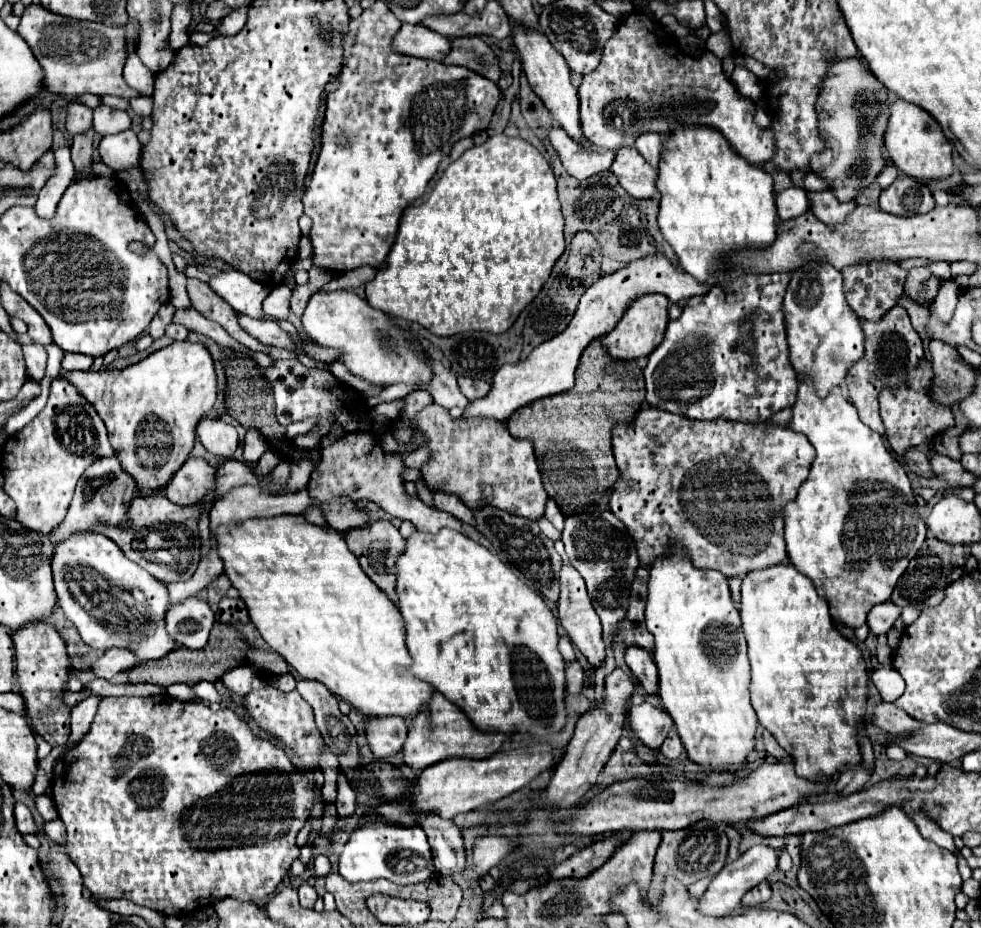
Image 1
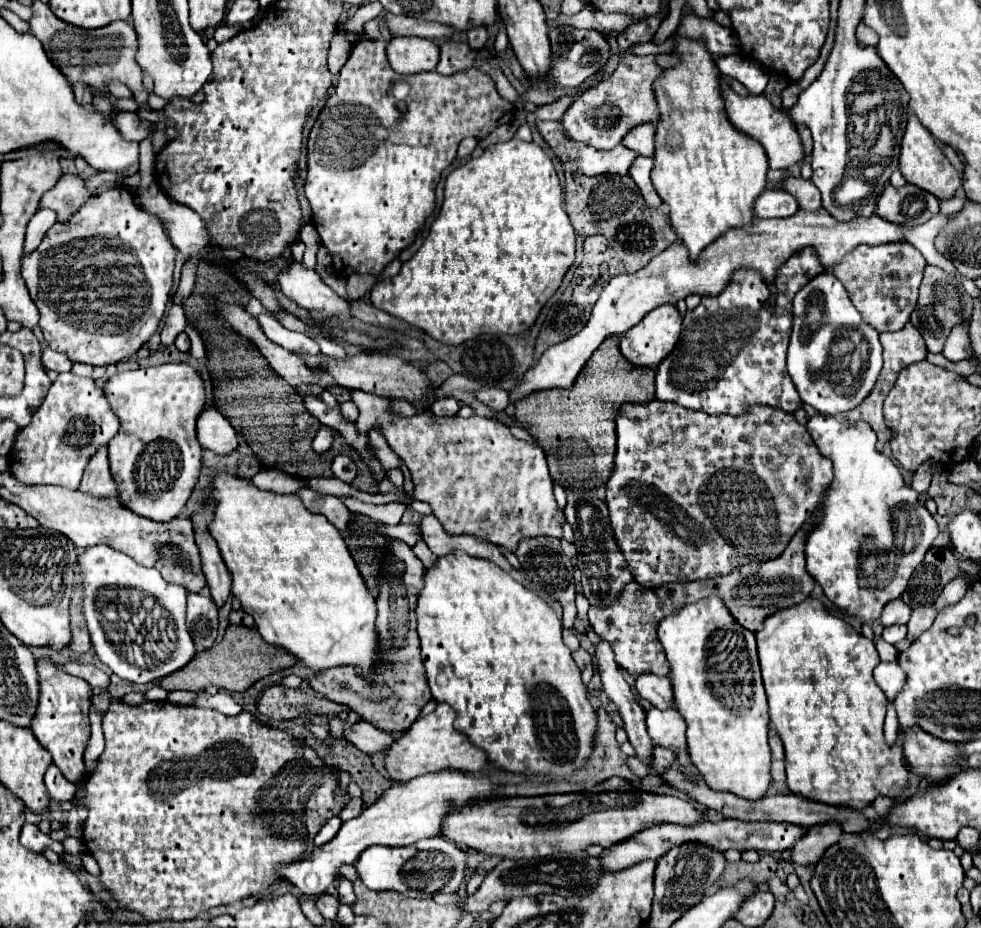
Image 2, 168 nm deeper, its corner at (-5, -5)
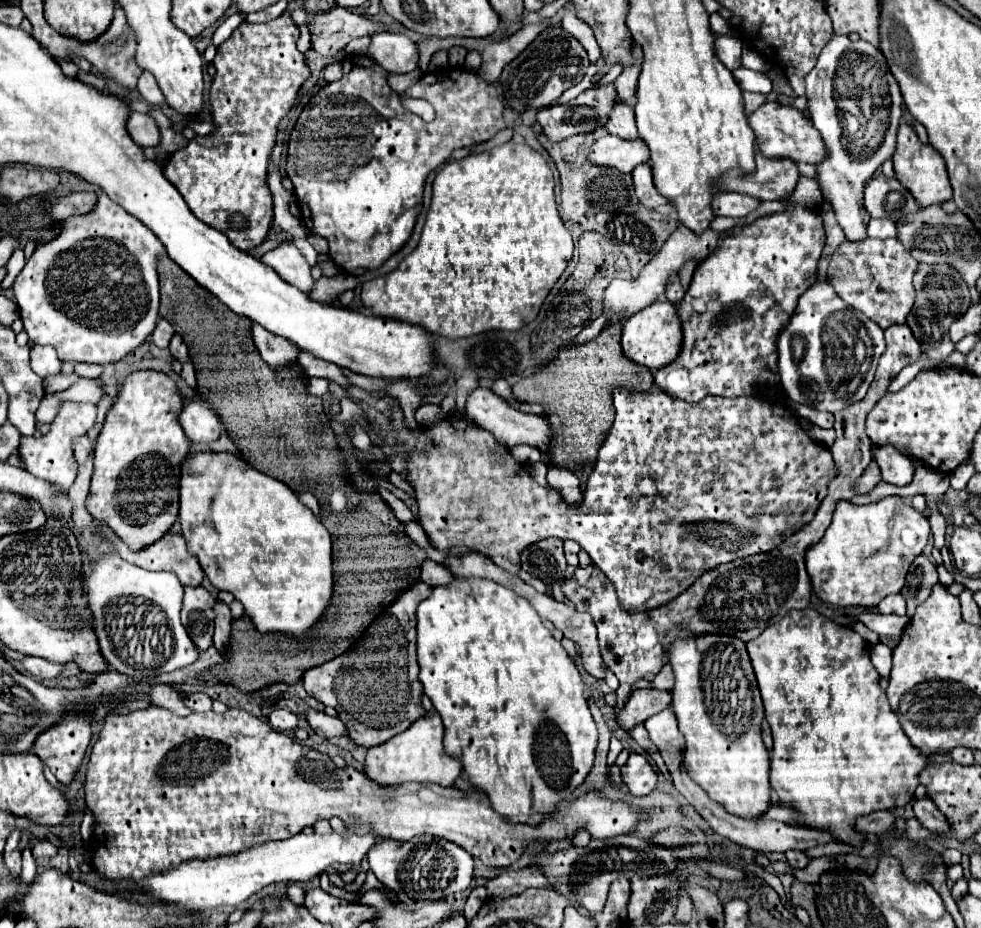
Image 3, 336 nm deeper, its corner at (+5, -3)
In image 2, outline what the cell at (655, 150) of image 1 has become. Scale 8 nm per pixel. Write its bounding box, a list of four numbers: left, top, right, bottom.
[622,125,656,157]

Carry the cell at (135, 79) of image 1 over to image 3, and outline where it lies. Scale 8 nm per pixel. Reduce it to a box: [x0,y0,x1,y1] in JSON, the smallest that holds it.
[138,71,164,105]

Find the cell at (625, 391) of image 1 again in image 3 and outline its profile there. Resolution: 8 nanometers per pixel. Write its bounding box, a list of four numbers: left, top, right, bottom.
[514,321,654,471]

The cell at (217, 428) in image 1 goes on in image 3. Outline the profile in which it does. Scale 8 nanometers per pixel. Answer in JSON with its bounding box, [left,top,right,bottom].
[178,401,220,443]

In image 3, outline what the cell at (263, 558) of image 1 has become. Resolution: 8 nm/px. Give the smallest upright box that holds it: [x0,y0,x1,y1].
[178,451,332,635]

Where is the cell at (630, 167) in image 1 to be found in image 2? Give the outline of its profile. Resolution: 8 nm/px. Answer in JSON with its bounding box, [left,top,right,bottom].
[628,157,662,207]

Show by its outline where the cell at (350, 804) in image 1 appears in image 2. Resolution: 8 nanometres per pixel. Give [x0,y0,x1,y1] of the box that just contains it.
[314,816,342,845]

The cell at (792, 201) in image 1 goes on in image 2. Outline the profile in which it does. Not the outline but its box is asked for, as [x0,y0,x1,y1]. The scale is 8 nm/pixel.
[754,189,798,219]

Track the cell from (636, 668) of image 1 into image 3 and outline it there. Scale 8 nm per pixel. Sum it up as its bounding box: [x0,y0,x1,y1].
[616,689,670,731]

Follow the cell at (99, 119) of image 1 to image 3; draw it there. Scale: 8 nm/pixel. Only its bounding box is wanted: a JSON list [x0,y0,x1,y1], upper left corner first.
[128,113,160,147]

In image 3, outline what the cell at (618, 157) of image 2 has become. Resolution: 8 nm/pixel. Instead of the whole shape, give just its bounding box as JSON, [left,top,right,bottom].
[590,135,648,173]

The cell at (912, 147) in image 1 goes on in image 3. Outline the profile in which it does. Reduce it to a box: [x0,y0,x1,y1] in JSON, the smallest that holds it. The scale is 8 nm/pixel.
[892,123,952,207]

